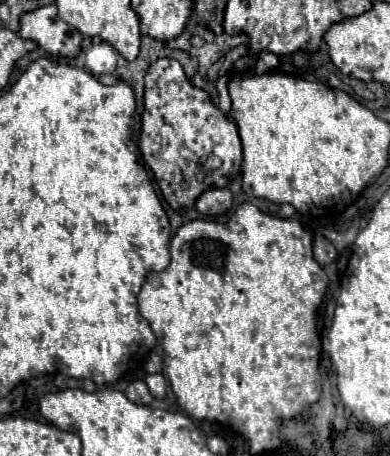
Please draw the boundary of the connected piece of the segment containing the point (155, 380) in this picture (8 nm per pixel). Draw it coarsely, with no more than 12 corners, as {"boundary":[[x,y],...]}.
{"boundary":[[161,373],[147,375],[145,383],[153,397],[163,399],[167,391]]}

